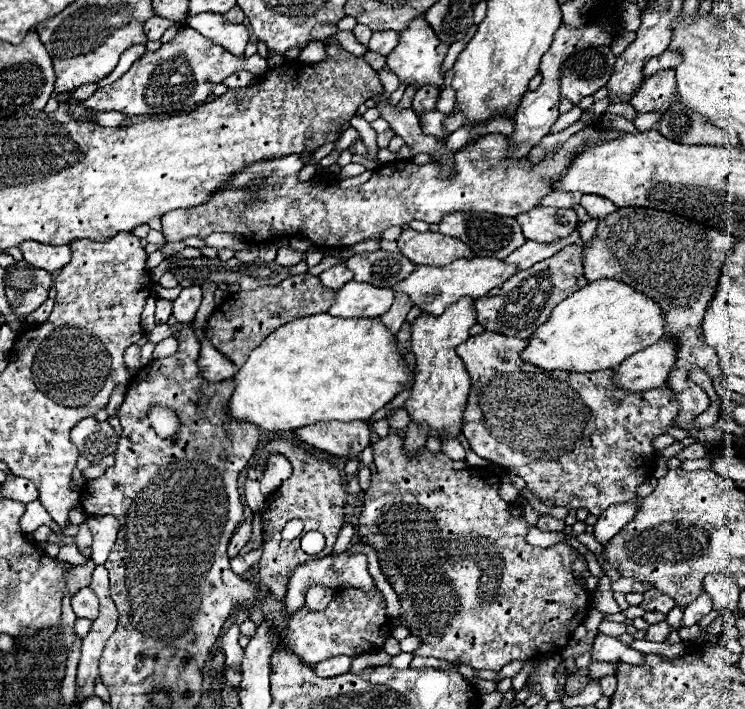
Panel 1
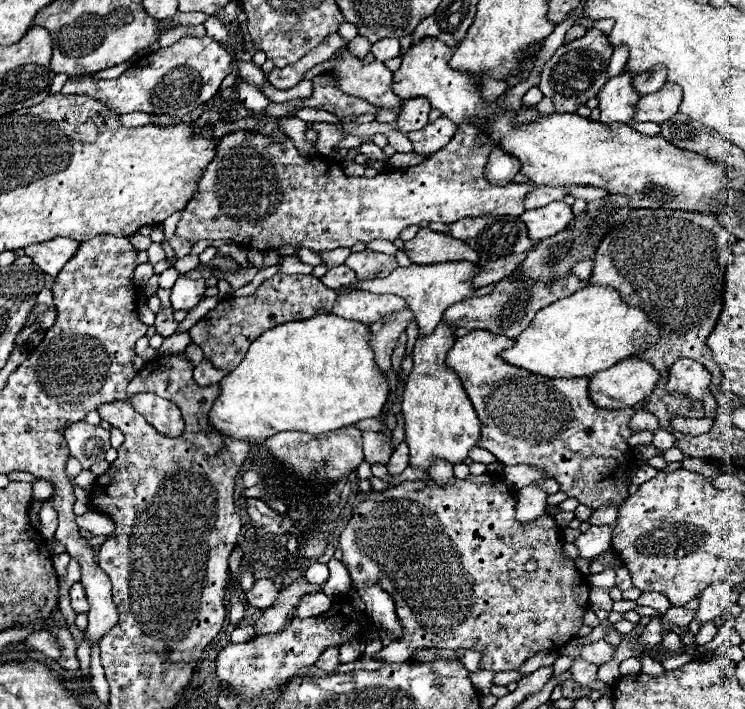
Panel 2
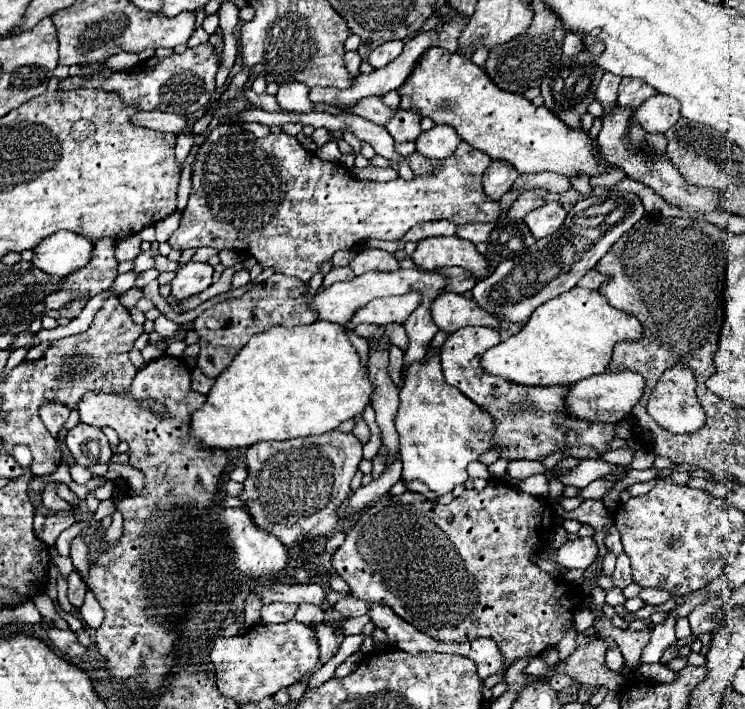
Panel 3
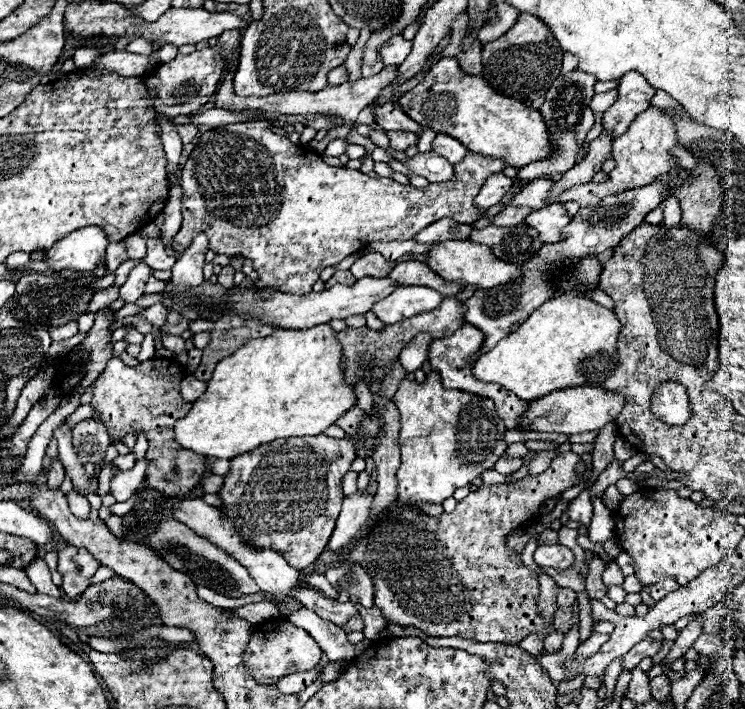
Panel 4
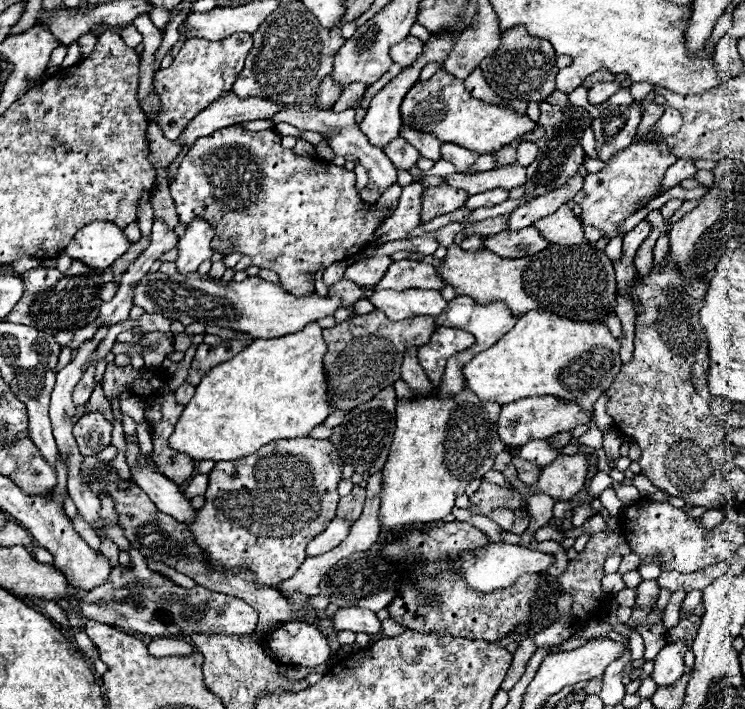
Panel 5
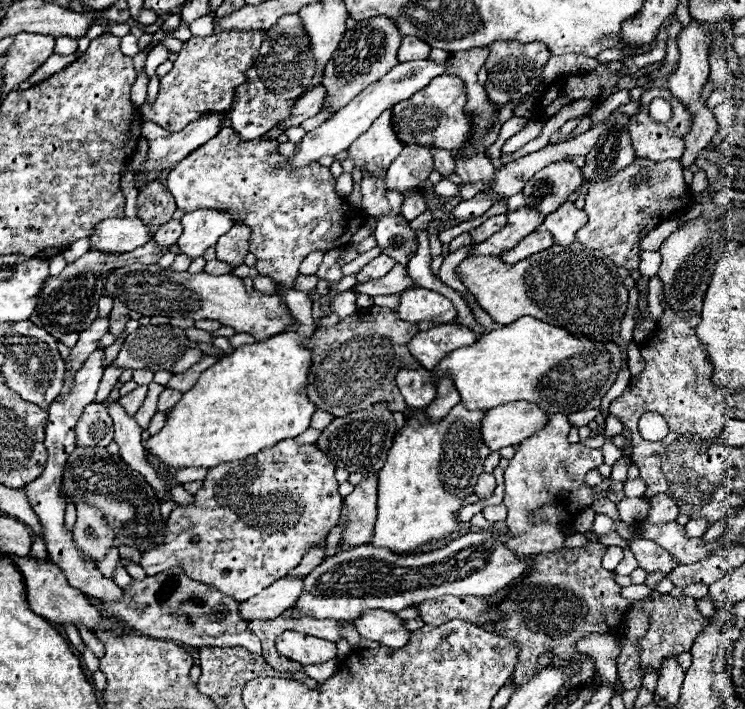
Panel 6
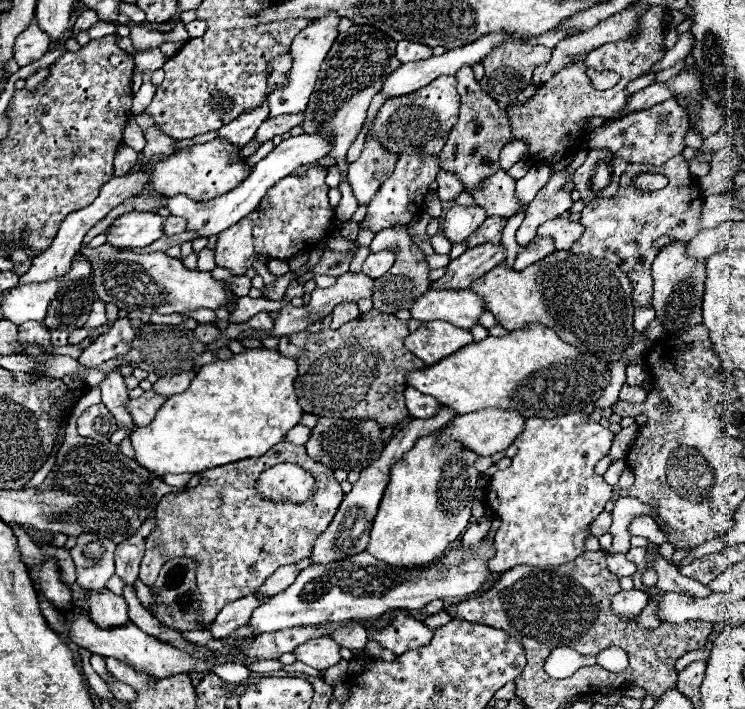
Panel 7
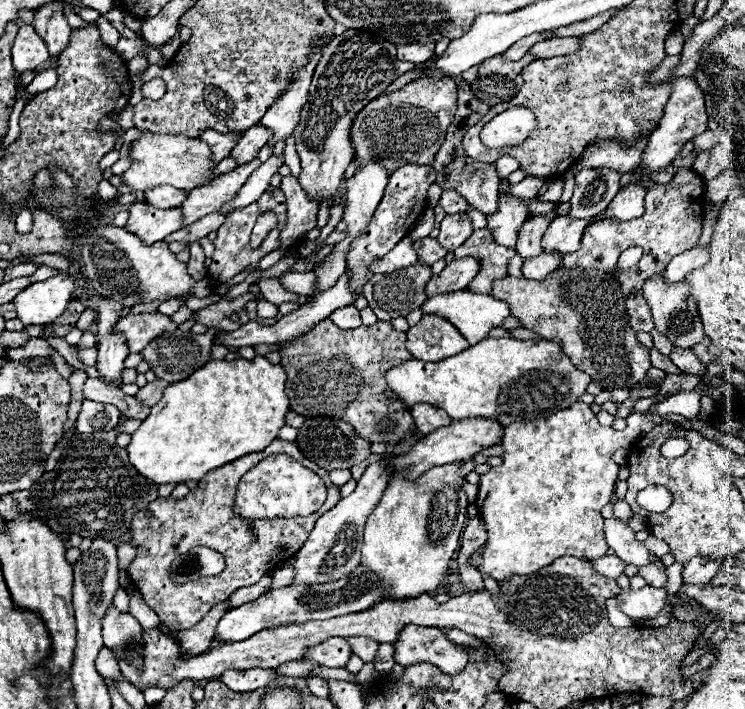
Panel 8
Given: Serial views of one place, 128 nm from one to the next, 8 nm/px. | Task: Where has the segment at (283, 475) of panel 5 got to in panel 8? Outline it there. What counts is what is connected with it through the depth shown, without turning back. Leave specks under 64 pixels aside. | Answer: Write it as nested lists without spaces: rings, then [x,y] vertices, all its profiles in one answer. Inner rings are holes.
[[[272,440],[272,444],[262,452],[248,454],[236,460],[234,464],[224,464],[208,472],[208,476],[204,476],[204,480],[198,484],[198,490],[192,490],[186,498],[182,500],[158,498],[144,510],[140,510],[130,524],[130,542],[136,548],[136,558],[128,566],[128,576],[136,590],[142,594],[142,598],[146,600],[146,604],[168,626],[168,630],[176,632],[192,628],[206,612],[210,612],[218,602],[226,600],[234,590],[256,584],[262,576],[270,574],[276,566],[292,558],[308,538],[310,530],[316,524],[316,518],[334,508],[338,500],[340,488],[330,482],[328,472],[324,468],[318,468],[308,458],[304,458],[294,442]],[[270,454],[288,454],[296,462],[314,470],[322,480],[326,480],[328,498],[320,510],[306,518],[288,518],[288,520],[242,520],[234,516],[232,504],[240,476],[244,476],[250,468],[254,468],[260,460],[264,460]],[[196,546],[206,546],[220,552],[226,560],[224,572],[218,576],[192,580],[188,584],[176,584],[168,576],[172,560],[176,560],[176,556],[180,554],[190,552]]]

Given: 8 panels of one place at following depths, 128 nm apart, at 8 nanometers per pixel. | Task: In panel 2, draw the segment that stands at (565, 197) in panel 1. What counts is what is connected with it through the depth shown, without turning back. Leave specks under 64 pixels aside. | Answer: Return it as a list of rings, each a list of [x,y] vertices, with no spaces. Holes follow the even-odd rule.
[[[532,184],[532,192],[528,192],[526,200],[524,200],[524,210],[532,210],[532,208],[542,208],[550,202],[562,200],[568,192],[564,188],[552,188],[552,186],[544,186],[544,184]]]

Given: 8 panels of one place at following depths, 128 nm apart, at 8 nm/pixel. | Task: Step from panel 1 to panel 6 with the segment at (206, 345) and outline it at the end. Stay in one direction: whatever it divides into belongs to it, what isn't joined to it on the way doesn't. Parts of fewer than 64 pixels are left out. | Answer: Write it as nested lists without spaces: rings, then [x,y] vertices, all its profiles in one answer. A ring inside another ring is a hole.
[[[164,390],[160,396],[158,396],[158,412],[168,412],[178,400],[180,400],[180,394],[182,392],[176,392],[176,390]]]

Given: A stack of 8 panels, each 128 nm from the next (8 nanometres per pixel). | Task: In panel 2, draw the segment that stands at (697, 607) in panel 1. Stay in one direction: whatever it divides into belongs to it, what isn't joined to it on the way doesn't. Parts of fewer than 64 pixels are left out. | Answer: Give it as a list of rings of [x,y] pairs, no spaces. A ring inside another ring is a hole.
[[[672,606],[668,608],[662,616],[660,616],[660,622],[662,622],[662,634],[666,636],[668,632],[672,632],[672,626],[686,626],[694,620],[696,616],[696,610],[686,610],[682,606]]]

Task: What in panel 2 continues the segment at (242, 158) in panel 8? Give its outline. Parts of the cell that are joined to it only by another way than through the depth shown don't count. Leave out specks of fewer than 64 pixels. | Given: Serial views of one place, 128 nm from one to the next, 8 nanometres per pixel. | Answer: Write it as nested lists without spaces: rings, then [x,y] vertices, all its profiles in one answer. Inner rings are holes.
[[[356,36],[352,42],[348,42],[348,50],[356,58],[364,58],[370,52],[370,42],[366,38],[362,38],[362,36]]]

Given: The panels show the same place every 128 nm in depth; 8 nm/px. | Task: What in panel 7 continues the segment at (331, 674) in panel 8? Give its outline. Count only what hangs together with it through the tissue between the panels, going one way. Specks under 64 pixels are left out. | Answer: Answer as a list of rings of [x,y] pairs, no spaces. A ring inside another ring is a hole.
[[[297,661],[296,663],[292,665],[285,665],[283,669],[286,672],[302,672],[304,674],[308,674],[310,676],[316,677],[316,678],[321,678],[321,671],[314,669],[302,662]]]

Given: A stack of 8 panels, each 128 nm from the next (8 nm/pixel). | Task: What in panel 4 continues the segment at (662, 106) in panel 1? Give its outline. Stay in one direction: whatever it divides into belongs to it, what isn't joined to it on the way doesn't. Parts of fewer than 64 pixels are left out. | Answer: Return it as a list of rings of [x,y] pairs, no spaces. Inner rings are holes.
[[[650,106],[648,112],[642,112],[632,122],[632,126],[628,128],[626,134],[622,134],[620,138],[616,138],[612,142],[612,158],[614,158],[616,166],[608,174],[606,182],[602,182],[602,184],[590,182],[590,184],[576,186],[576,188],[564,192],[560,196],[560,202],[574,200],[584,208],[584,206],[598,204],[600,200],[604,200],[604,196],[612,196],[612,194],[620,194],[620,192],[626,192],[632,188],[640,188],[644,184],[652,184],[652,180],[656,180],[660,174],[668,174],[668,172],[672,172],[672,168],[678,166],[678,160],[672,156],[672,148],[676,148],[676,146],[678,146],[678,142],[676,142],[676,128],[674,128],[672,118],[666,116],[662,112],[662,108]],[[534,180],[530,182],[522,192],[516,194],[516,198],[512,198],[506,206],[528,206],[532,210],[540,210],[544,208],[544,198],[548,196],[548,192],[552,190],[552,180]]]

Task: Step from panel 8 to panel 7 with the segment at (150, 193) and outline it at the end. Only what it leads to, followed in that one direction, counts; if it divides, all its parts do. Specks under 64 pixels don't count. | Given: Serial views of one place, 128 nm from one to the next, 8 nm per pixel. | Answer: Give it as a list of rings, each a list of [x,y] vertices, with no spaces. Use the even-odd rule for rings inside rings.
[[[302,134],[302,136],[296,136],[296,138],[282,140],[266,158],[262,158],[250,170],[250,176],[244,182],[240,182],[232,192],[226,192],[224,196],[218,196],[218,198],[212,198],[212,200],[206,200],[206,202],[190,200],[184,194],[166,196],[166,208],[170,210],[170,214],[186,218],[188,230],[198,232],[198,236],[218,234],[224,228],[236,224],[236,220],[248,216],[248,212],[254,212],[258,208],[260,200],[264,198],[264,194],[268,192],[268,188],[272,188],[272,184],[276,184],[280,178],[288,176],[292,170],[296,170],[302,164],[316,164],[326,152],[330,152],[330,148],[332,148],[332,144],[320,134]]]

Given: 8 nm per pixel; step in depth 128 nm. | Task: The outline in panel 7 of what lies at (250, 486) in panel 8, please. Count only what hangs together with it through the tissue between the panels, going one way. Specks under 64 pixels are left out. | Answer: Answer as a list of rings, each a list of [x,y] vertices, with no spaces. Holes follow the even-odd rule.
[[[282,462],[258,476],[256,490],[272,502],[288,500],[294,504],[304,504],[312,498],[312,492],[316,492],[316,480],[298,464]]]

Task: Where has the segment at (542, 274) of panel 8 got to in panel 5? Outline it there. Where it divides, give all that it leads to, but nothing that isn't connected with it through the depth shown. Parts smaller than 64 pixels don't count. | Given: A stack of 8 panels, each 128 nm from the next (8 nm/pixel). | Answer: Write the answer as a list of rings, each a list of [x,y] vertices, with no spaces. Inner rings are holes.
[[[530,226],[518,232],[502,230],[500,234],[486,238],[484,246],[502,258],[524,258],[548,248],[550,242],[544,240],[540,232],[536,232],[536,228]]]

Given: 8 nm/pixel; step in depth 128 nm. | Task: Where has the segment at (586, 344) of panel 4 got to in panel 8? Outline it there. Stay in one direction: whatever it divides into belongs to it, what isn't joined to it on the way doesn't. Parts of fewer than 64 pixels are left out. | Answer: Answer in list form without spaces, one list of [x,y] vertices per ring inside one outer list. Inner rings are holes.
[[[486,338],[468,350],[440,360],[440,362],[418,362],[408,360],[396,368],[384,372],[388,388],[398,400],[410,410],[414,404],[434,404],[444,410],[452,420],[468,418],[490,418],[508,426],[512,422],[532,422],[538,416],[552,416],[552,412],[564,410],[578,402],[578,396],[586,392],[592,378],[580,372],[570,358],[560,350],[554,340],[514,340],[514,338]]]

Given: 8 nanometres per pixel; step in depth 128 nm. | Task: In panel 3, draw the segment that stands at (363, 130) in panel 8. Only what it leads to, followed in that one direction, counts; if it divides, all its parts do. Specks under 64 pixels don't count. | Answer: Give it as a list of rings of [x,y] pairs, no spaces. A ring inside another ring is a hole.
[[[430,48],[428,52],[424,52],[424,56],[418,62],[418,68],[412,72],[412,78],[408,78],[398,88],[398,92],[402,96],[400,108],[418,110],[422,118],[432,118],[436,124],[454,126],[454,130],[458,132],[458,136],[464,142],[468,142],[476,150],[488,154],[492,160],[502,160],[502,162],[512,164],[518,172],[528,172],[528,174],[556,172],[556,174],[564,174],[564,176],[574,176],[578,172],[584,172],[588,176],[598,176],[600,172],[606,172],[612,166],[610,162],[602,160],[600,152],[594,156],[592,150],[594,150],[596,140],[590,138],[590,134],[586,130],[580,128],[576,132],[576,130],[568,128],[566,124],[562,124],[562,120],[558,120],[548,108],[544,108],[544,106],[536,108],[524,96],[508,94],[508,92],[496,88],[480,66],[476,66],[474,62],[470,62],[468,58],[464,58],[456,52],[452,54],[442,48]]]

